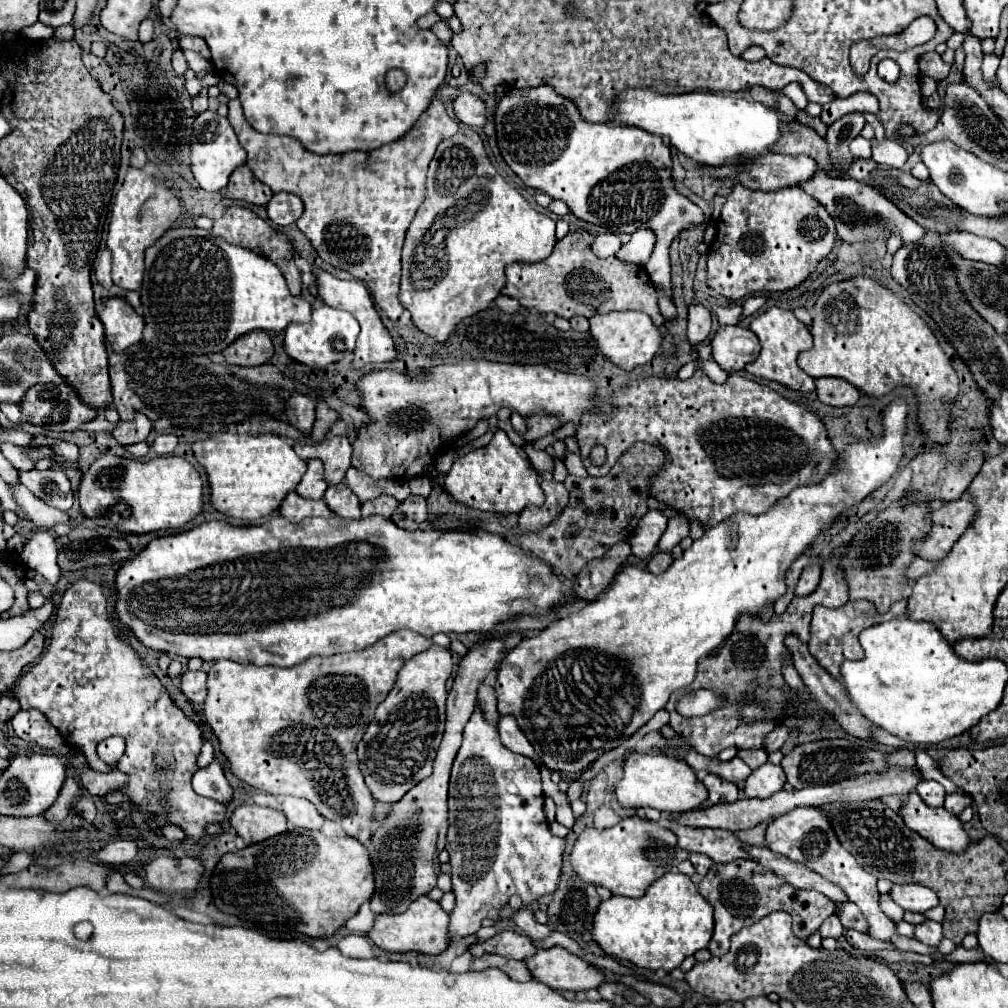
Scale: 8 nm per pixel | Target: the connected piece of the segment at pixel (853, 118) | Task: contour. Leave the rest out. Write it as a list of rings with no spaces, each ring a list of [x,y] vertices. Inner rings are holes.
[[[849,113],[841,119],[837,119],[829,129],[827,129],[827,147],[831,151],[831,159],[835,159],[835,163],[843,161],[851,167],[851,159],[855,159],[849,151],[849,143],[861,133],[865,125],[863,113]]]

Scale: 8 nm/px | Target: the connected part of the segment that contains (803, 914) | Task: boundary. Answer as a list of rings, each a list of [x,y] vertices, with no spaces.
[[[745,859],[711,865],[699,883],[699,891],[715,911],[715,933],[707,947],[715,957],[729,951],[729,939],[731,935],[739,933],[741,927],[747,927],[773,911],[785,911],[793,917],[793,931],[799,939],[807,939],[829,915],[835,913],[835,903],[819,891],[795,889],[783,883],[775,871],[767,871],[767,867],[759,867],[759,863]]]

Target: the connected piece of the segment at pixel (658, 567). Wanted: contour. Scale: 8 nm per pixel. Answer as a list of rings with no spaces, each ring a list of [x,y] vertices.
[[[657,551],[657,553],[651,557],[647,569],[649,569],[651,573],[663,573],[663,571],[667,571],[667,569],[671,567],[671,563],[673,563],[673,557],[671,557],[667,551]]]

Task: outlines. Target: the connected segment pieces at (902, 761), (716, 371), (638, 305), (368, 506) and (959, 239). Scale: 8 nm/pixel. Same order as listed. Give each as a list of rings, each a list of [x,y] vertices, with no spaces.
[[[895,749],[888,754],[887,761],[890,766],[913,766],[913,753],[909,749]]]
[[[701,361],[701,367],[705,369],[705,374],[715,383],[727,381],[727,373],[723,373],[723,369],[719,369],[715,361]]]
[[[587,231],[567,233],[561,241],[557,241],[551,257],[545,261],[507,265],[507,285],[501,293],[517,299],[523,307],[533,307],[539,313],[555,313],[563,319],[571,319],[575,315],[589,319],[597,313],[611,311],[645,311],[657,327],[665,325],[657,305],[657,291],[647,277],[645,267],[623,263],[617,257],[595,257],[591,251],[593,239],[595,235]]]
[[[381,495],[373,501],[365,501],[361,505],[363,509],[363,517],[369,517],[369,515],[383,515],[383,517],[391,517],[391,513],[397,509],[397,499],[389,497],[389,495]]]
[[[947,231],[945,245],[955,247],[955,251],[959,251],[959,255],[963,255],[963,259],[983,261],[989,265],[1001,265],[1005,261],[1005,253],[1007,253],[1007,249],[1001,243],[997,243],[989,237],[971,235],[967,231]]]

